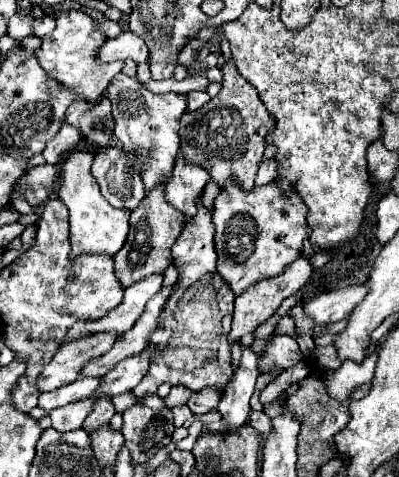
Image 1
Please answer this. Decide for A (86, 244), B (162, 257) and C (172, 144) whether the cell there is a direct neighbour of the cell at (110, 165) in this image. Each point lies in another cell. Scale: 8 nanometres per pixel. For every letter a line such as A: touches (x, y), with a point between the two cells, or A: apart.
A: touches (100, 187)
B: touches (140, 201)
C: touches (142, 163)

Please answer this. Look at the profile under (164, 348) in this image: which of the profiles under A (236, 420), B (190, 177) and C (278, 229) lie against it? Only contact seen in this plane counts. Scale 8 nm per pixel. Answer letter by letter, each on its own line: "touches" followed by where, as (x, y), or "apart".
A: touches (230, 379)
B: touches (196, 208)
C: touches (217, 256)

